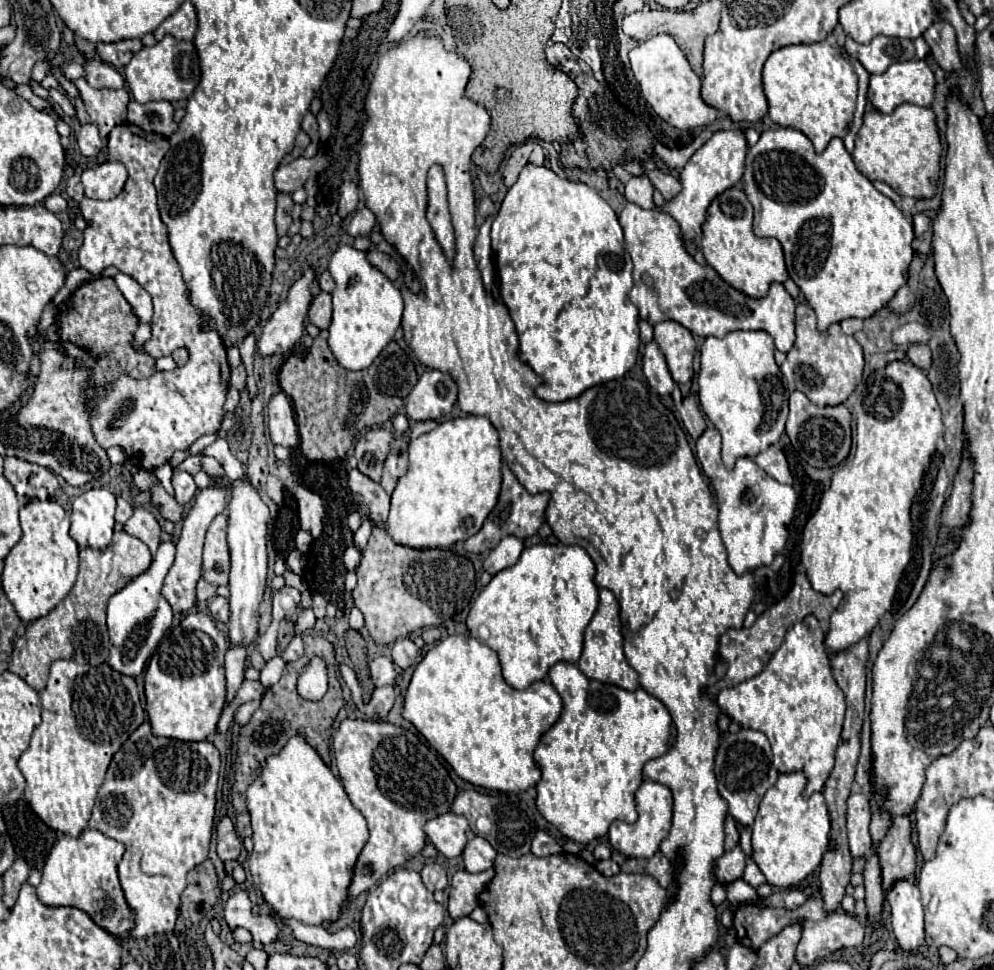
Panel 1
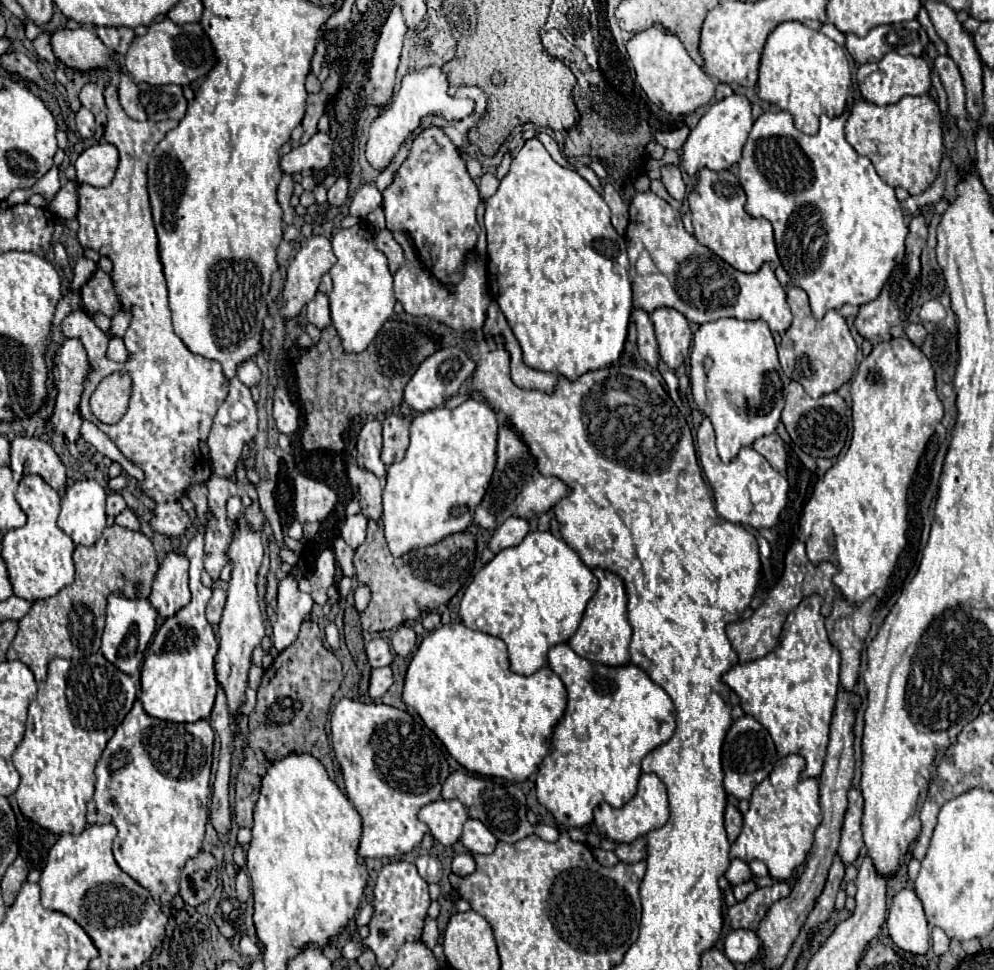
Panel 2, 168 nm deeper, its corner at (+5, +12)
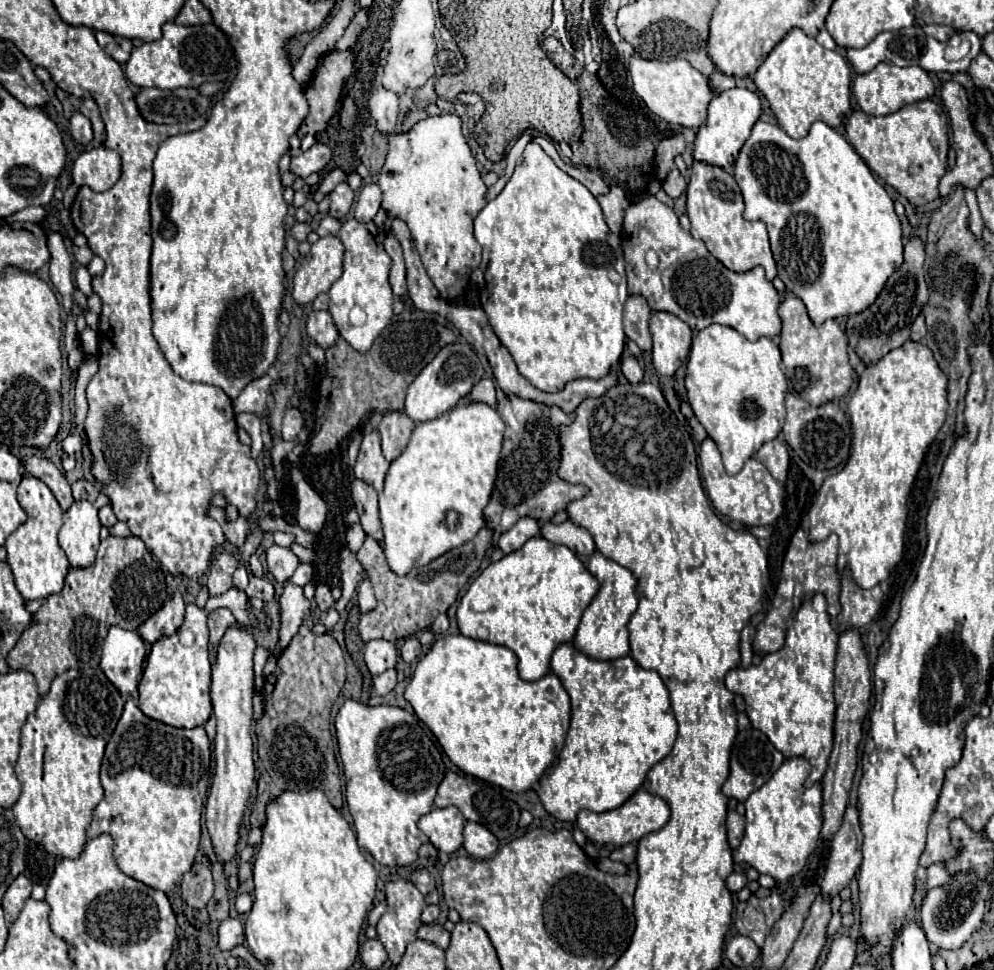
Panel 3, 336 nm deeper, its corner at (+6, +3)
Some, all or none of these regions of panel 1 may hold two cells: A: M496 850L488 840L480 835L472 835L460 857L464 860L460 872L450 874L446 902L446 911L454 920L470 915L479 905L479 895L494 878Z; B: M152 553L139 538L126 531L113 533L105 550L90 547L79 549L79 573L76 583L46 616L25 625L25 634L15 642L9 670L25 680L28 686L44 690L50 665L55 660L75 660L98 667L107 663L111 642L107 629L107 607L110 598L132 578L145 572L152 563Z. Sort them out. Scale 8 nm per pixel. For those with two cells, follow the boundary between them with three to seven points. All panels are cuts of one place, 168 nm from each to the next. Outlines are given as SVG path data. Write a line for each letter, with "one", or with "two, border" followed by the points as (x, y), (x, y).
A: two, border (461, 867), (470, 872), (492, 868)
B: one

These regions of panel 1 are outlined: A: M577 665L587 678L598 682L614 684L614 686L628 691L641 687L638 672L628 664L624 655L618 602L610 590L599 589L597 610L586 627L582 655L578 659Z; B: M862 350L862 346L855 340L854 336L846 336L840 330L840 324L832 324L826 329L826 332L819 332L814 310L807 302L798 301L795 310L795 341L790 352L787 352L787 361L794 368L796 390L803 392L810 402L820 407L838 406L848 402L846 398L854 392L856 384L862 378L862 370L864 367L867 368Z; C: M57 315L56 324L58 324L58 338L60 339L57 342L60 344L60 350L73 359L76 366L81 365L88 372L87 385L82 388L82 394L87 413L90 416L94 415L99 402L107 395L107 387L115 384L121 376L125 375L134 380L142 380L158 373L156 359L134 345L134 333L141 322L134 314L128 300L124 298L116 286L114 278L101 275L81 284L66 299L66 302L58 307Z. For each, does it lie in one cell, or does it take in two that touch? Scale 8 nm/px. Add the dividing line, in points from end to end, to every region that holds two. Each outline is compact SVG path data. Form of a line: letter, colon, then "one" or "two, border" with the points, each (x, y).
A: one
B: one
C: one

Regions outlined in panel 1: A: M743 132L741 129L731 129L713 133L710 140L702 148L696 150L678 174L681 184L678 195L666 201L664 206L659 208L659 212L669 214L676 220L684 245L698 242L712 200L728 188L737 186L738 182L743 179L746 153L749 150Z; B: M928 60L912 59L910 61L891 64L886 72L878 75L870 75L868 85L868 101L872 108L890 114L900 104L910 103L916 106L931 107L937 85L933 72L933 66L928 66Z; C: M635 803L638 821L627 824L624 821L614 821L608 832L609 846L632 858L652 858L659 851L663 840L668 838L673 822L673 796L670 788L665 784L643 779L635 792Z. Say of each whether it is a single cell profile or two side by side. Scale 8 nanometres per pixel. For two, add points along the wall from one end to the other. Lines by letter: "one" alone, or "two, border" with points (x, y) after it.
A: one
B: one
C: one

